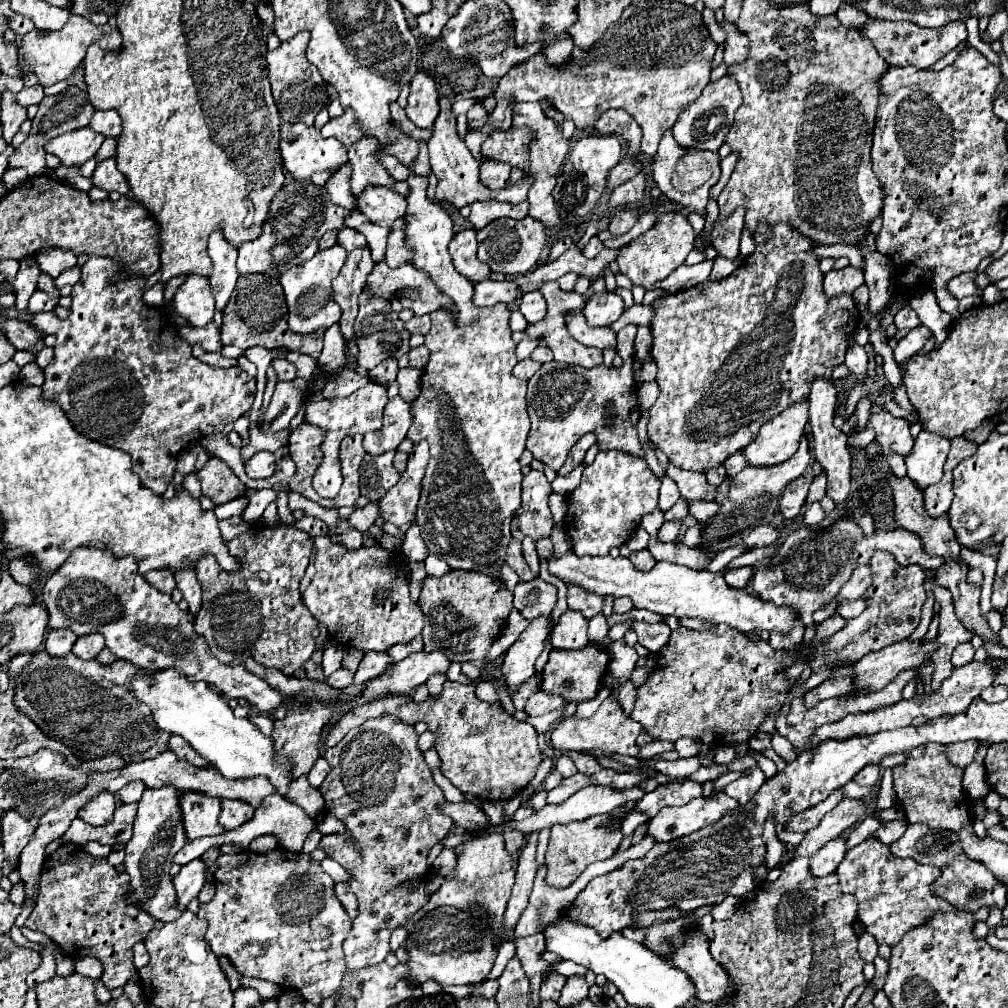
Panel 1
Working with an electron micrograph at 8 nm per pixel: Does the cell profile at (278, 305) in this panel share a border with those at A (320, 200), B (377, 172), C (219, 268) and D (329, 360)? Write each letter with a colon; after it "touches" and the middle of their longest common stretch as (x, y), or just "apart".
A: touches (260, 273)
B: apart
C: touches (231, 293)
D: touches (322, 344)

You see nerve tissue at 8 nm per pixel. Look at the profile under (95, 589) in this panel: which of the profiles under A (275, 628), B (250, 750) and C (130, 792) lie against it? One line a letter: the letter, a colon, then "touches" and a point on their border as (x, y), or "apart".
A: touches (210, 648)
B: touches (188, 678)
C: apart

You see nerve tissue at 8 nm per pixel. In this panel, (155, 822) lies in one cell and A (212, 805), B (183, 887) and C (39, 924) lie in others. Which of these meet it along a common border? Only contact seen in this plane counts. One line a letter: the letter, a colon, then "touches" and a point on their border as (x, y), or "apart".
A: touches (181, 817)
B: touches (176, 895)
C: touches (134, 904)

